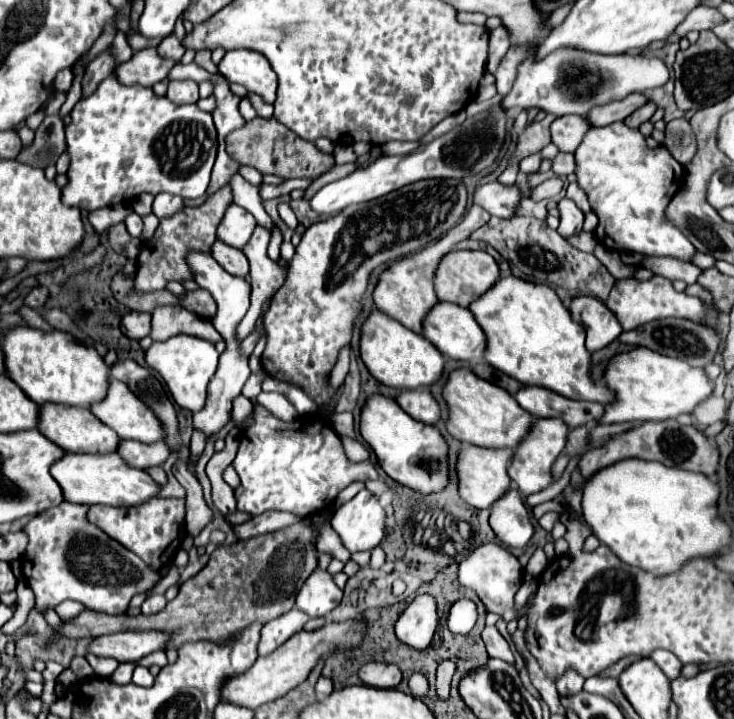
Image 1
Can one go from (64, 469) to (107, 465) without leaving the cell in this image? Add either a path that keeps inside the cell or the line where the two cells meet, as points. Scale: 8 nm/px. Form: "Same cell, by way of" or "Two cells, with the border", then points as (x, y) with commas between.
Same cell, by way of (70, 472)

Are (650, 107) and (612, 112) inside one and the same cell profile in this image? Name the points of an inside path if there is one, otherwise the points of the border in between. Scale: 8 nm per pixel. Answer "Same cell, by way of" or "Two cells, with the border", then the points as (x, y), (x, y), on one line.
Two cells, with the border (624, 122), (626, 117), (629, 117), (636, 109), (648, 103), (649, 100)

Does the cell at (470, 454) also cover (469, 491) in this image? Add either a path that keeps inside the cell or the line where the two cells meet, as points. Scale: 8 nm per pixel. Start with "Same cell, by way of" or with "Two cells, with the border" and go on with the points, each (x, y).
Same cell, by way of (480, 474)

